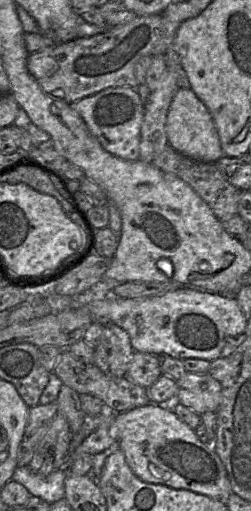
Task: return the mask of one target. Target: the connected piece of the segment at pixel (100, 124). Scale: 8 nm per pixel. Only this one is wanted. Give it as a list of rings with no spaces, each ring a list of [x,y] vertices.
[[[110,87],[70,104],[85,121],[90,133],[112,155],[127,161],[139,160],[144,106],[137,88]]]

